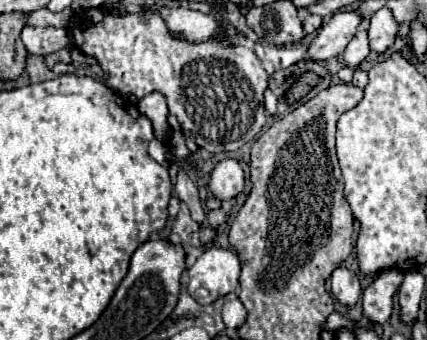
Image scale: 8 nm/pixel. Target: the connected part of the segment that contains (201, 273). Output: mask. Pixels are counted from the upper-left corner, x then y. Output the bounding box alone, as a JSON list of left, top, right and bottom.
[188,247,240,303]

